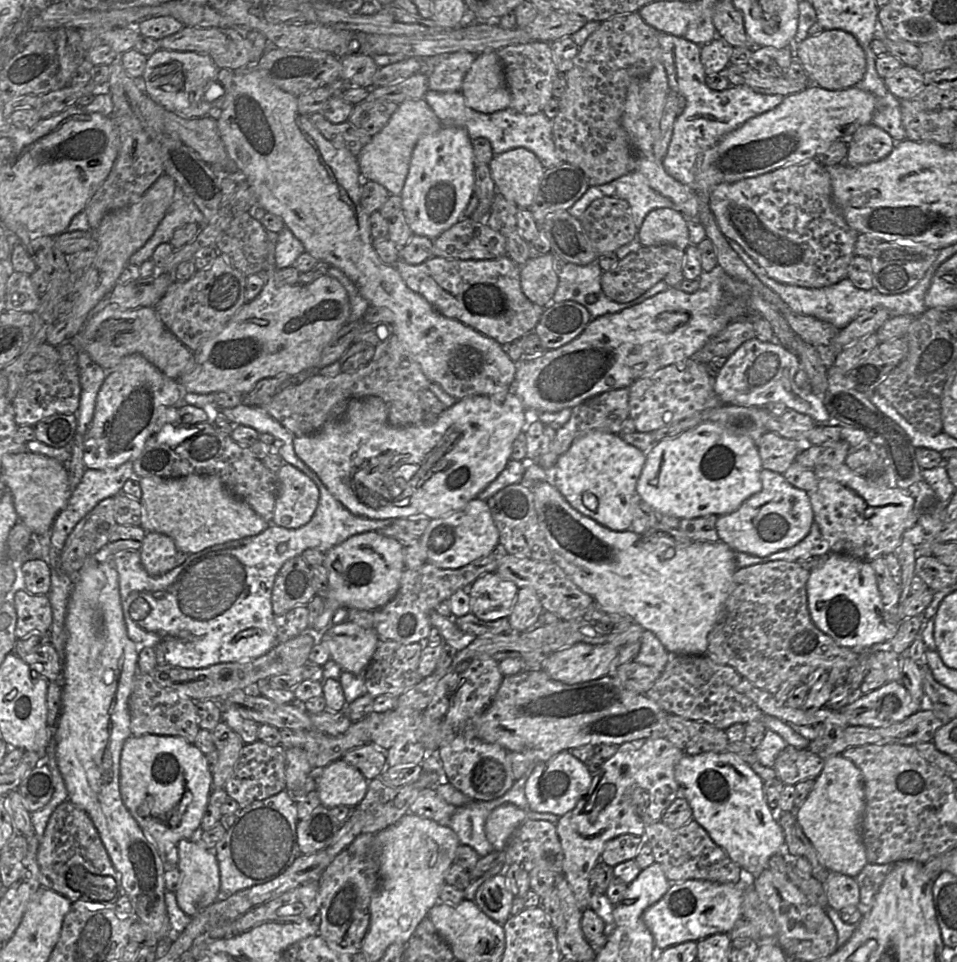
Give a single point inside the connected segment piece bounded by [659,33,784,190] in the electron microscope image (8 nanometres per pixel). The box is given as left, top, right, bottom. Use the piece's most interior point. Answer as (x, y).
(709, 115)

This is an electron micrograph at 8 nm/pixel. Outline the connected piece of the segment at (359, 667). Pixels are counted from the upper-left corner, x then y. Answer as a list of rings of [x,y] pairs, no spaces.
[[[349,620],[329,626],[322,632],[322,644],[327,646],[331,658],[343,671],[355,675],[363,673],[377,649],[379,640],[379,636],[374,628],[363,628]]]

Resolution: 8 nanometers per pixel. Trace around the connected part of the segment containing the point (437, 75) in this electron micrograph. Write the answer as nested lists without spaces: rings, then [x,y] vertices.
[[[460,51],[441,56],[443,59],[428,73],[428,88],[437,92],[460,92],[463,79],[477,55]]]

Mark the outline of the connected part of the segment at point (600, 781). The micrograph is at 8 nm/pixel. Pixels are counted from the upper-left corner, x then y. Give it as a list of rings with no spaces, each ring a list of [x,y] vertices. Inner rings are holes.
[[[666,738],[623,743],[593,776],[590,787],[576,806],[560,817],[556,827],[564,852],[562,874],[581,909],[589,908],[592,896],[590,873],[600,860],[606,843],[622,834],[643,836],[646,827],[660,822],[666,809],[679,797],[674,770],[684,755]],[[637,787],[646,789],[650,795],[649,806],[643,817],[638,814],[632,800],[633,790]]]

